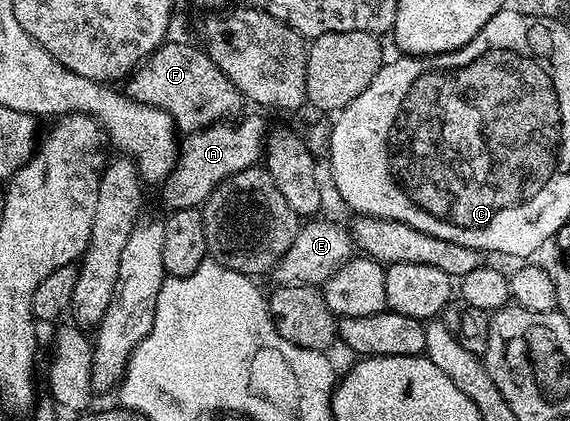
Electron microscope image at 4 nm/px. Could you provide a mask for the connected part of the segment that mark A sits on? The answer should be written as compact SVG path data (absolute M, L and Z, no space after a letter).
M256 114L242 119L241 122L236 121L207 126L204 130L189 133L185 137L188 139L184 138L179 143L176 166L159 187L160 202L165 206L165 211L195 210L203 207L218 184L261 161L270 126Z

